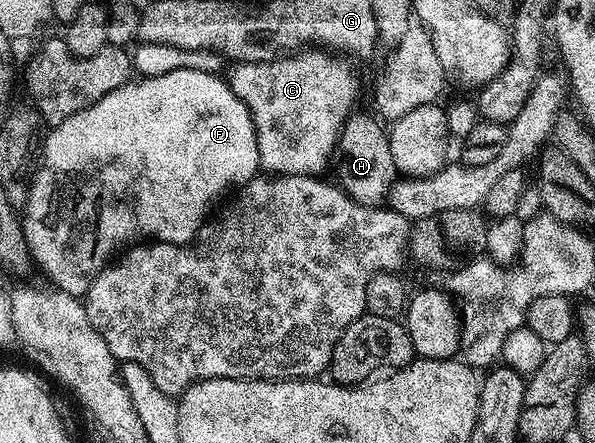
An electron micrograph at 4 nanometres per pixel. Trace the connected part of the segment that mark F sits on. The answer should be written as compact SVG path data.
M179 68L170 74L140 78L135 82L123 84L118 90L110 90L110 94L94 102L94 106L86 110L78 110L78 114L70 114L70 118L66 118L49 131L52 132L49 136L47 133L43 137L42 163L32 177L32 189L28 195L28 202L22 209L22 223L24 240L28 243L31 259L40 263L41 270L49 276L45 277L55 287L77 298L87 297L88 288L94 282L96 275L113 259L112 251L115 248L127 249L133 242L152 241L181 246L191 244L196 233L200 231L200 227L209 219L208 207L211 206L212 200L219 198L220 191L227 184L236 183L236 186L243 186L261 171L256 128L252 124L252 115L248 113L247 106L234 94L231 83L225 79L219 80L220 78L219 75L193 68Z

